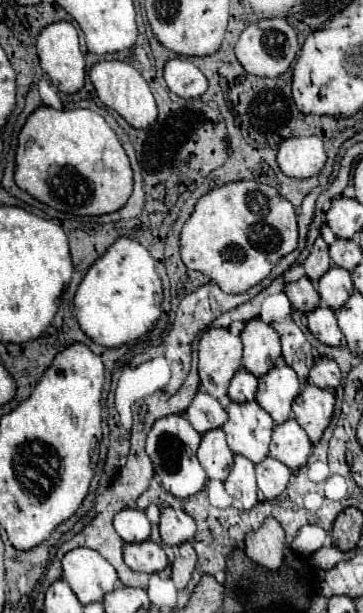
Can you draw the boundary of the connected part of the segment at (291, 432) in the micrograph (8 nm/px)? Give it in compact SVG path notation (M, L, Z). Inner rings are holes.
M288 419L286 423L274 427L270 457L278 459L280 463L296 471L306 465L310 453L312 453L312 443L304 433L304 429L296 423L296 419Z

